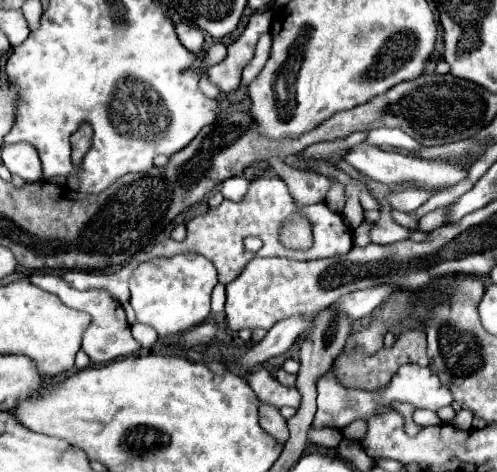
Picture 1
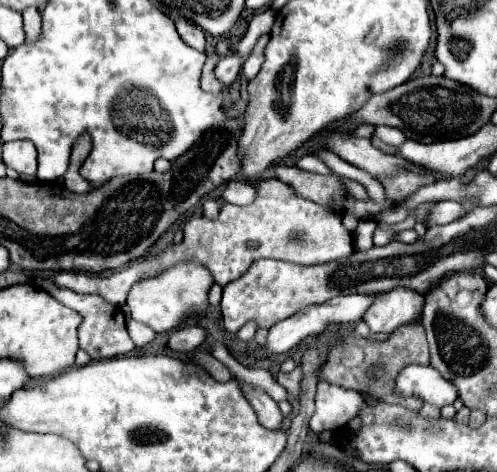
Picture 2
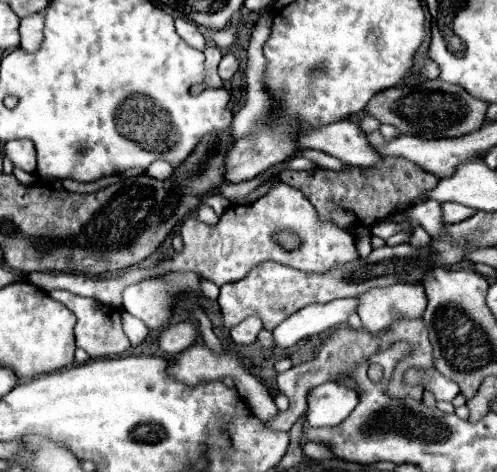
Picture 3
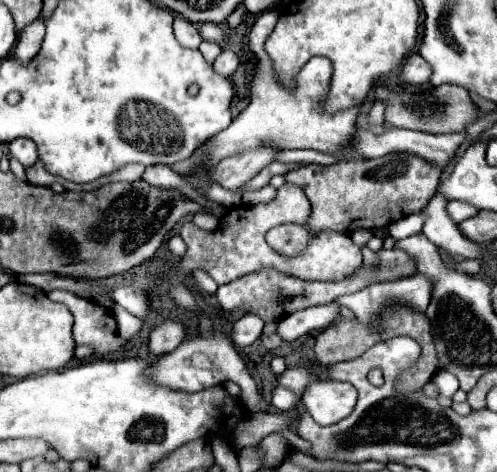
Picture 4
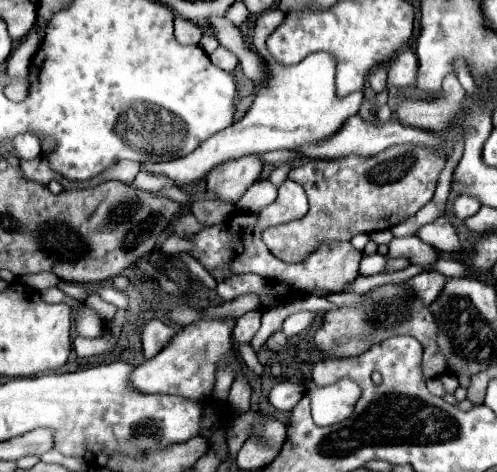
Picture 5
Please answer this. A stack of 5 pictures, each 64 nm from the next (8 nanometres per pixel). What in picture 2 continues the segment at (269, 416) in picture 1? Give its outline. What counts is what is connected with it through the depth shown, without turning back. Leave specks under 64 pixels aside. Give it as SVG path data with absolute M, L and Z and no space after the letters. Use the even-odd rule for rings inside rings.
M242 384L242 388L244 388L244 394L250 400L252 408L258 414L258 422L268 430L282 430L282 412L280 412L278 404L258 388L252 388L248 384Z

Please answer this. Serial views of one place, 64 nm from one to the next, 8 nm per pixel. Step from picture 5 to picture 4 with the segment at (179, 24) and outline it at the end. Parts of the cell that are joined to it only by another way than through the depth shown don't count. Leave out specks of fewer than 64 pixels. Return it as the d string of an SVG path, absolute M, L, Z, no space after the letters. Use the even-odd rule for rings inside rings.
M176 16L176 20L174 20L174 34L176 34L178 42L188 48L198 48L202 42L202 36L200 36L196 24L192 24L190 20L184 20L182 16Z

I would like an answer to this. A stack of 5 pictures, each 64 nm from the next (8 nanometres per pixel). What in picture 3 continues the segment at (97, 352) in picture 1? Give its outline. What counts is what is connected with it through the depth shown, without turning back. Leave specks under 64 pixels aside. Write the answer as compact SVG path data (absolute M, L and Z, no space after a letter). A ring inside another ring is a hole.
M54 290L50 296L54 300L58 300L58 302L62 302L66 308L70 308L76 314L76 318L78 318L78 324L76 324L76 344L82 350L86 350L90 354L90 358L118 356L118 354L124 354L130 348L130 340L126 338L126 334L122 330L122 318L118 322L118 308L104 306L98 300L76 296L76 294L70 294L66 290Z

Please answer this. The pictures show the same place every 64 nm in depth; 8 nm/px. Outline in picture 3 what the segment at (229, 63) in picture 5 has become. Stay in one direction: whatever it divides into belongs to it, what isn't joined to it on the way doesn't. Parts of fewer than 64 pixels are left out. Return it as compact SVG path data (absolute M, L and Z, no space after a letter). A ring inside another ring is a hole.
M224 54L224 58L222 58L222 62L220 62L220 66L218 66L218 74L220 74L220 78L224 80L224 82L228 82L234 74L236 74L236 70L238 70L238 60L234 58L234 54Z

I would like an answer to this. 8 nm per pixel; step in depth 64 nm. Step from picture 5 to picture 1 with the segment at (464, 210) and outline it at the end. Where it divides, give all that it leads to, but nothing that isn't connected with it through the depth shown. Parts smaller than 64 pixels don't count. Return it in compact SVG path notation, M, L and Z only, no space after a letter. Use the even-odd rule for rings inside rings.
M438 208L438 210L434 210L434 212L426 214L426 216L422 216L416 230L428 234L428 232L432 232L434 228L438 228L442 222L444 222L444 208Z

